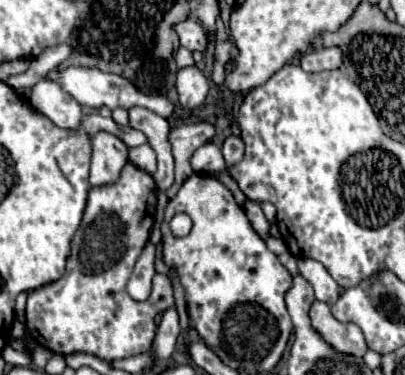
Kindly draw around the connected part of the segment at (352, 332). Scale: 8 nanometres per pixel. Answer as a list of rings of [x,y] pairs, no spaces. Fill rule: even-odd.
[[[314,302],[312,310],[310,310],[310,322],[312,328],[324,338],[324,342],[328,342],[334,350],[340,350],[340,354],[352,354],[362,358],[368,350],[362,330],[356,324],[344,324],[338,322],[332,312],[330,306],[324,302]]]

